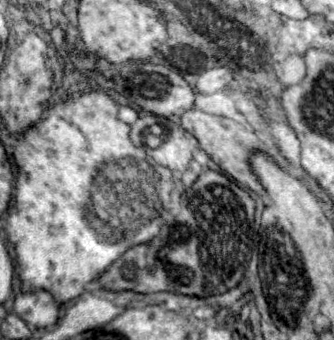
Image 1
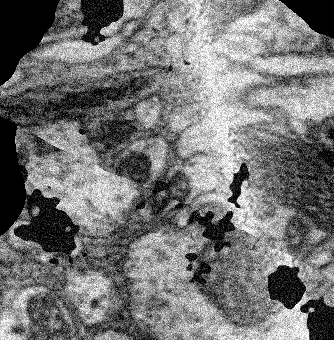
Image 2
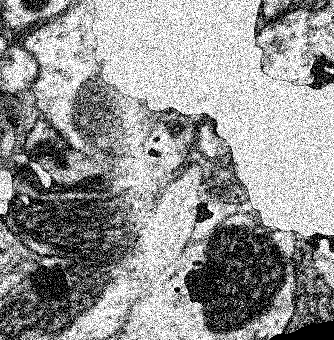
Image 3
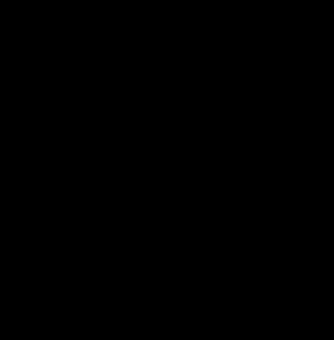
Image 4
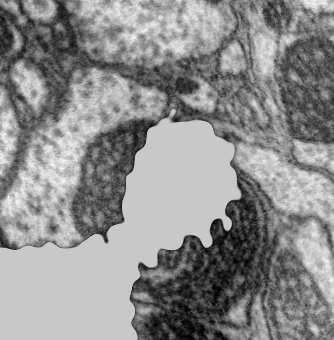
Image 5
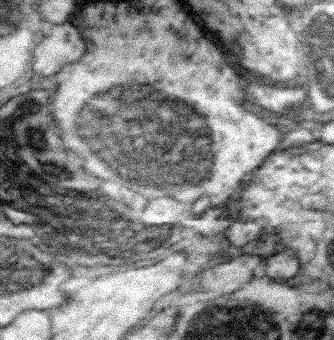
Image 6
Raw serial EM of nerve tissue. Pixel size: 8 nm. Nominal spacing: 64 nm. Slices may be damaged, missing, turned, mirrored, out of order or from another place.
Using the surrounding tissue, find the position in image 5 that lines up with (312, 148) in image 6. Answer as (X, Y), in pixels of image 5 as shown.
(77, 27)

